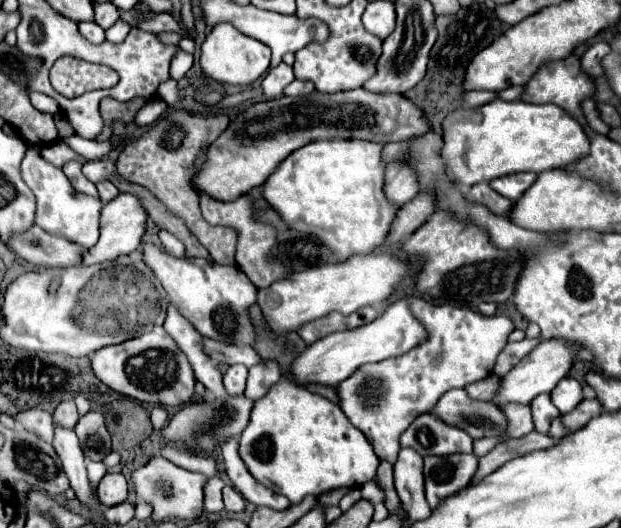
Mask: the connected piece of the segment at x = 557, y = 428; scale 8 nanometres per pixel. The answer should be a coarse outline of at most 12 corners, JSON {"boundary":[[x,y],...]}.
{"boundary":[[561,416],[551,422],[549,434],[555,440],[561,440],[565,436],[573,434],[573,430],[565,428],[561,422]]}

